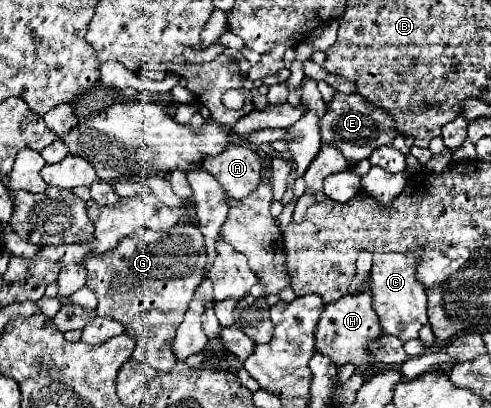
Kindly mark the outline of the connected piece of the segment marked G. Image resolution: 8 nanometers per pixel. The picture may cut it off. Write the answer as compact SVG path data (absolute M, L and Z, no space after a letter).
M179 223L165 233L147 231L147 241L137 235L125 237L109 253L89 253L83 265L87 269L87 285L99 299L97 315L123 323L125 331L135 339L131 357L159 371L169 371L179 361L173 353L177 327L189 309L195 287L203 279L207 261L209 257L197 225Z

